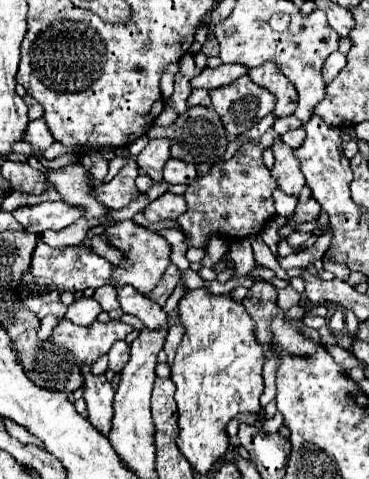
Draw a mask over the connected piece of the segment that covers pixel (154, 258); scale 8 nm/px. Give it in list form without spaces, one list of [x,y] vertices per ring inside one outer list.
[[[121,221],[121,223],[109,225],[109,227],[93,227],[93,229],[87,231],[87,235],[83,239],[83,245],[89,247],[89,239],[93,239],[97,235],[105,235],[105,239],[109,239],[109,245],[117,247],[131,261],[131,267],[127,267],[127,269],[113,265],[113,283],[111,283],[113,287],[131,285],[131,287],[135,287],[135,291],[141,291],[143,295],[147,295],[159,283],[163,271],[171,263],[169,261],[171,245],[161,235],[157,235],[155,231],[143,229],[143,227],[135,225],[133,221]]]

